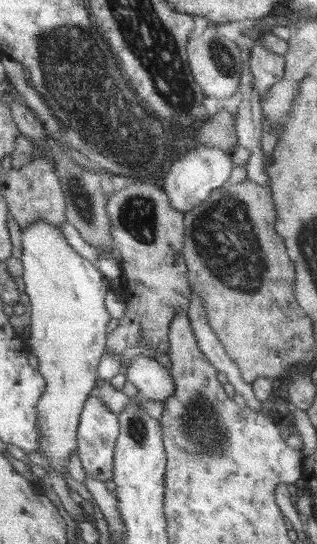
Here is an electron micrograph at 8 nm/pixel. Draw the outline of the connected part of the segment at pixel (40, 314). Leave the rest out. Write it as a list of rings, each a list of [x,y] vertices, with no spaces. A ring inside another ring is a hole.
[[[35,222],[31,224],[31,228],[27,228],[27,230],[22,231],[22,246],[23,246],[23,252],[22,256],[20,257],[20,260],[23,264],[23,269],[21,271],[24,279],[24,283],[26,284],[25,292],[30,296],[30,302],[31,302],[31,340],[27,343],[28,346],[31,349],[31,353],[35,355],[35,357],[39,360],[39,372],[46,378],[47,388],[46,392],[44,392],[44,395],[42,396],[42,400],[40,400],[38,409],[40,412],[40,424],[38,424],[38,427],[40,428],[40,433],[42,434],[42,442],[40,442],[40,450],[38,452],[41,454],[43,458],[46,460],[49,460],[51,462],[52,467],[55,469],[51,469],[51,471],[47,471],[45,475],[44,482],[41,482],[41,485],[46,485],[47,488],[51,489],[55,494],[58,495],[60,498],[64,508],[66,509],[66,512],[73,518],[79,518],[80,514],[83,514],[86,519],[89,519],[88,511],[86,508],[84,508],[82,505],[77,504],[72,498],[71,498],[71,490],[70,487],[67,486],[67,480],[63,477],[62,473],[59,473],[59,469],[61,466],[67,465],[67,462],[69,458],[71,458],[71,454],[73,452],[78,452],[78,430],[80,425],[80,418],[83,412],[83,409],[85,408],[87,399],[90,397],[90,394],[92,394],[92,391],[97,388],[97,380],[98,380],[98,374],[99,372],[99,363],[102,362],[103,359],[103,353],[106,352],[107,347],[107,339],[109,339],[110,331],[109,331],[109,322],[111,322],[111,314],[109,314],[109,311],[107,310],[107,303],[106,303],[106,296],[109,294],[110,288],[109,284],[107,284],[105,276],[103,276],[102,272],[99,272],[100,270],[97,270],[92,262],[90,260],[87,260],[84,256],[81,256],[69,246],[69,242],[65,240],[65,236],[63,236],[63,232],[59,230],[59,228],[55,228],[55,226],[51,226],[49,222]]]

